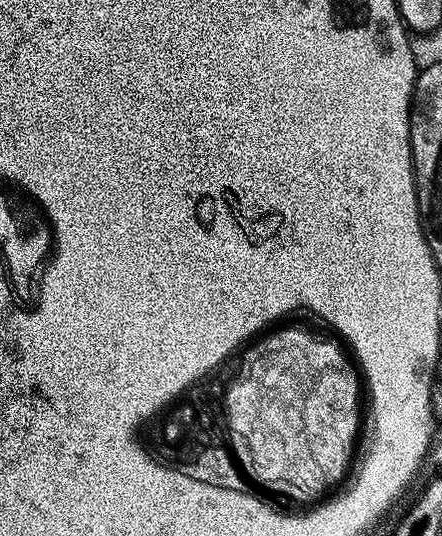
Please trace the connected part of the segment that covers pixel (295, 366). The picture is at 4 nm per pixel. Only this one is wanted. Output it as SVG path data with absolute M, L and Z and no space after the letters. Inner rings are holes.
M304 326L296 332L280 332L280 336L264 340L260 348L248 352L244 372L240 372L240 380L236 380L232 396L228 396L232 436L236 436L236 452L240 452L244 468L248 468L256 480L264 480L264 484L301 496L301 500L320 496L332 480L340 480L340 472L344 472L344 464L348 464L348 452L352 452L352 436L362 436L362 376L353 357L332 340L315 336Z

